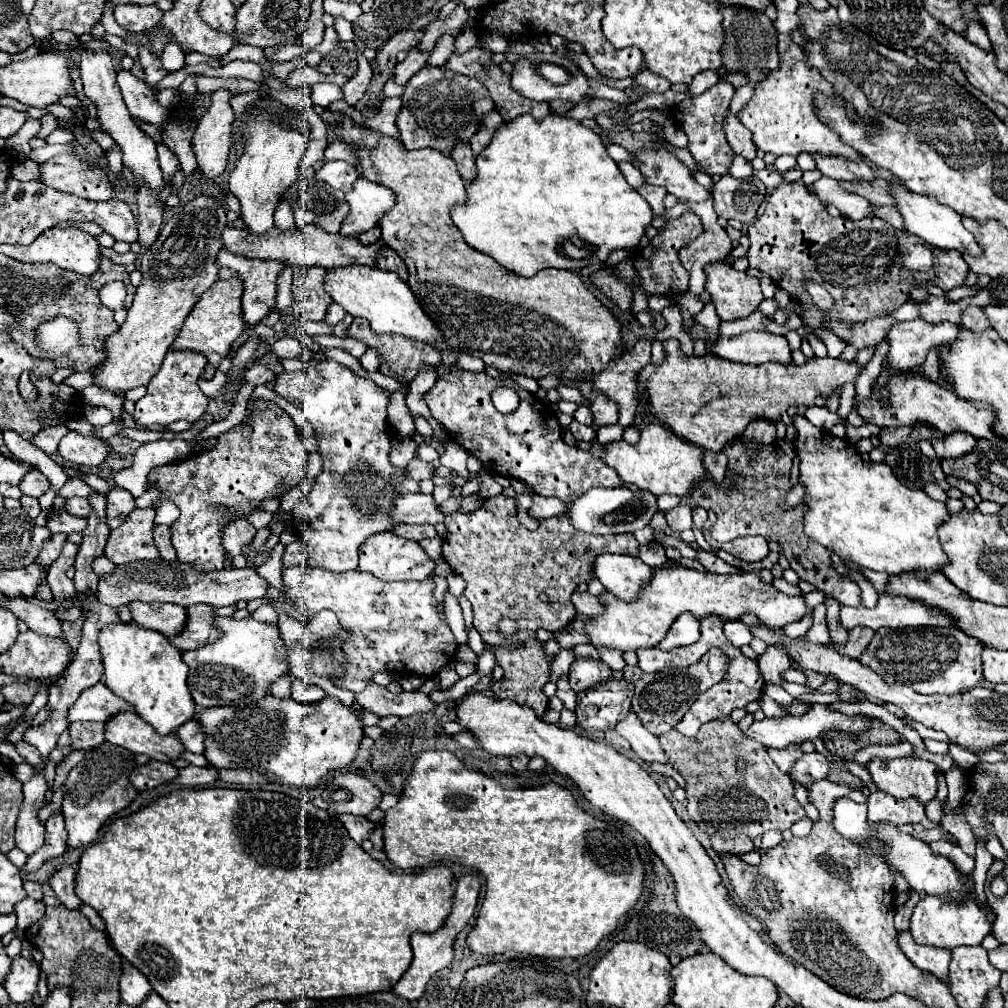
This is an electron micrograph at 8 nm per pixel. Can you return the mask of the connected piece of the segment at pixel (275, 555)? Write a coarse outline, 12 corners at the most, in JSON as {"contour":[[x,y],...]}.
{"contour":[[278,543],[262,566],[254,569],[277,589],[283,588],[282,555]]}

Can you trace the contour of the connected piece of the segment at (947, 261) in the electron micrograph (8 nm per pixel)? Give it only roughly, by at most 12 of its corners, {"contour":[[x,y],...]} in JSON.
{"contour":[[935,249],[921,287],[955,289],[969,269],[957,251]]}

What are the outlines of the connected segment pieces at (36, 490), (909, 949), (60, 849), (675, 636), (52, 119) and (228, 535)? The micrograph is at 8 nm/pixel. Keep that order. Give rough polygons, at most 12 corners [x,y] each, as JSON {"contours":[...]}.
{"contours":[[[31,471],[19,483],[25,495],[39,499],[51,489],[43,473]],[[899,933],[901,951],[919,969],[949,983],[949,949],[917,945]],[[61,811],[45,823],[45,843],[29,857],[23,873],[67,851]],[[681,613],[657,647],[691,645],[699,619]],[[53,113],[41,117],[39,137],[47,137],[59,127],[59,119]],[[247,519],[227,521],[223,547],[229,557],[255,537],[257,529]]]}

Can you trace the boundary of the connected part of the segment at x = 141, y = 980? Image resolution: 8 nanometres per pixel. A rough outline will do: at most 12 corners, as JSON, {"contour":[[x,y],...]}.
{"contour":[[123,965],[121,1001],[139,1007],[153,991],[147,977]]}

